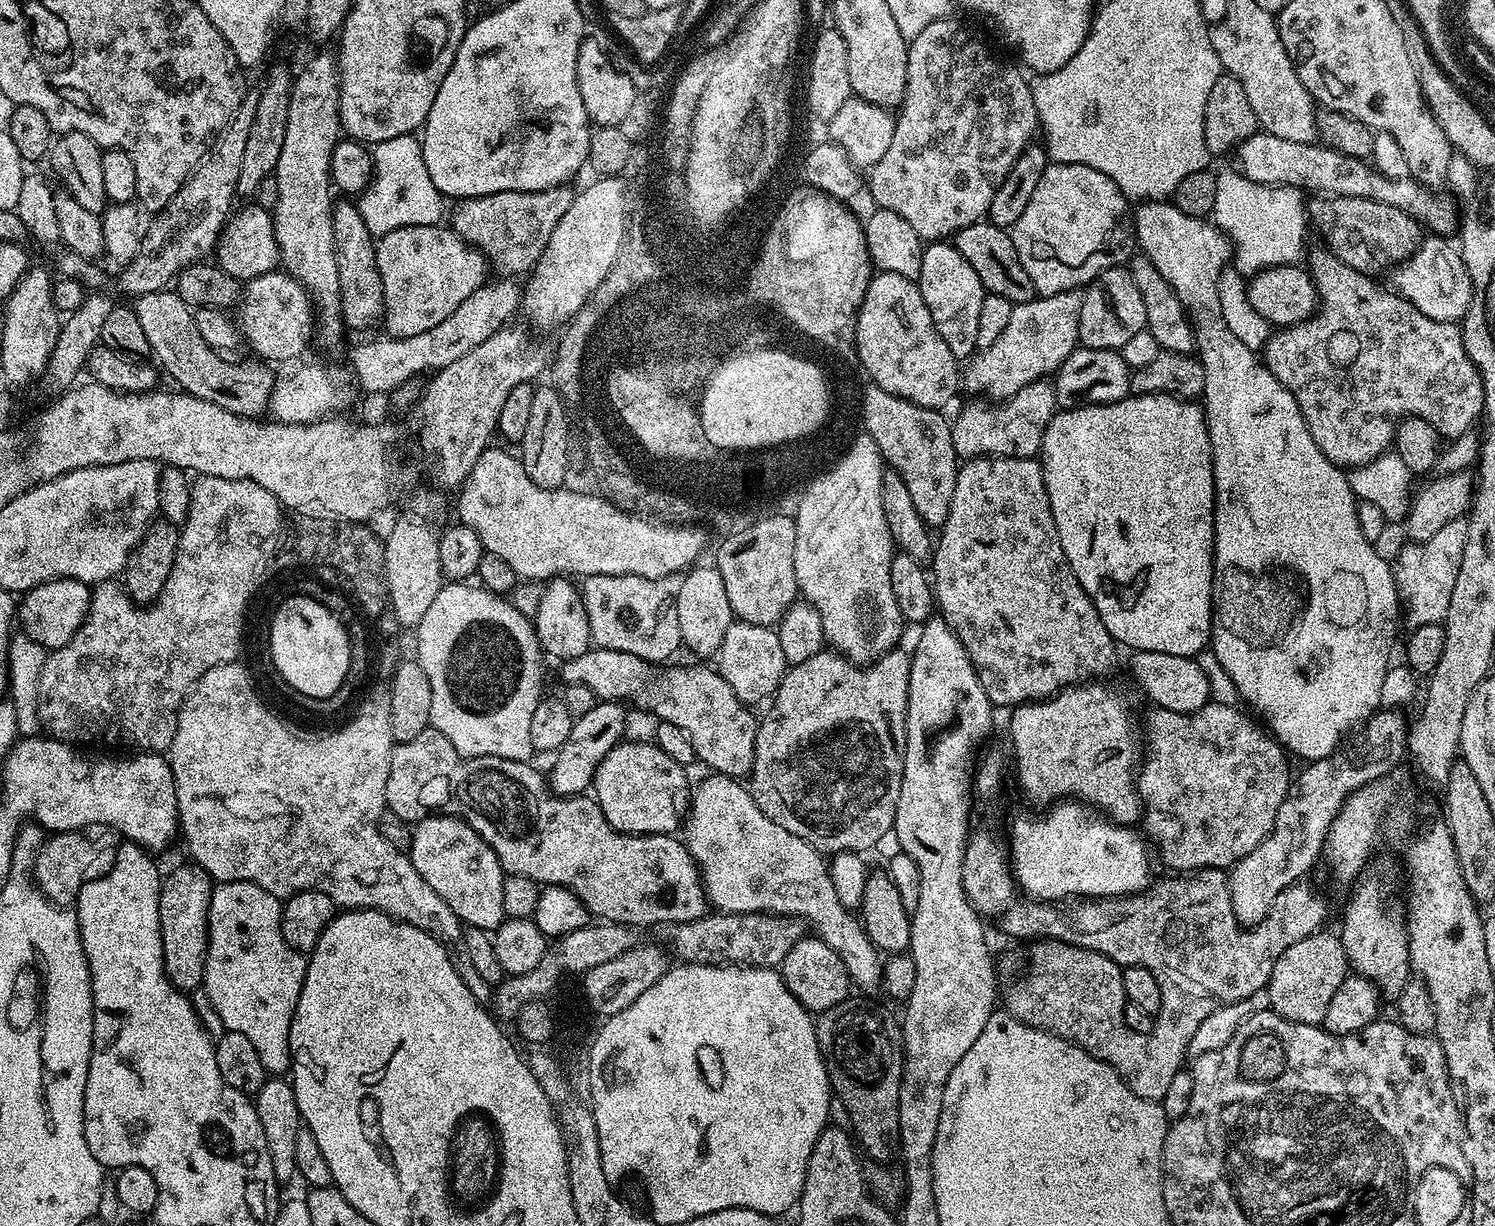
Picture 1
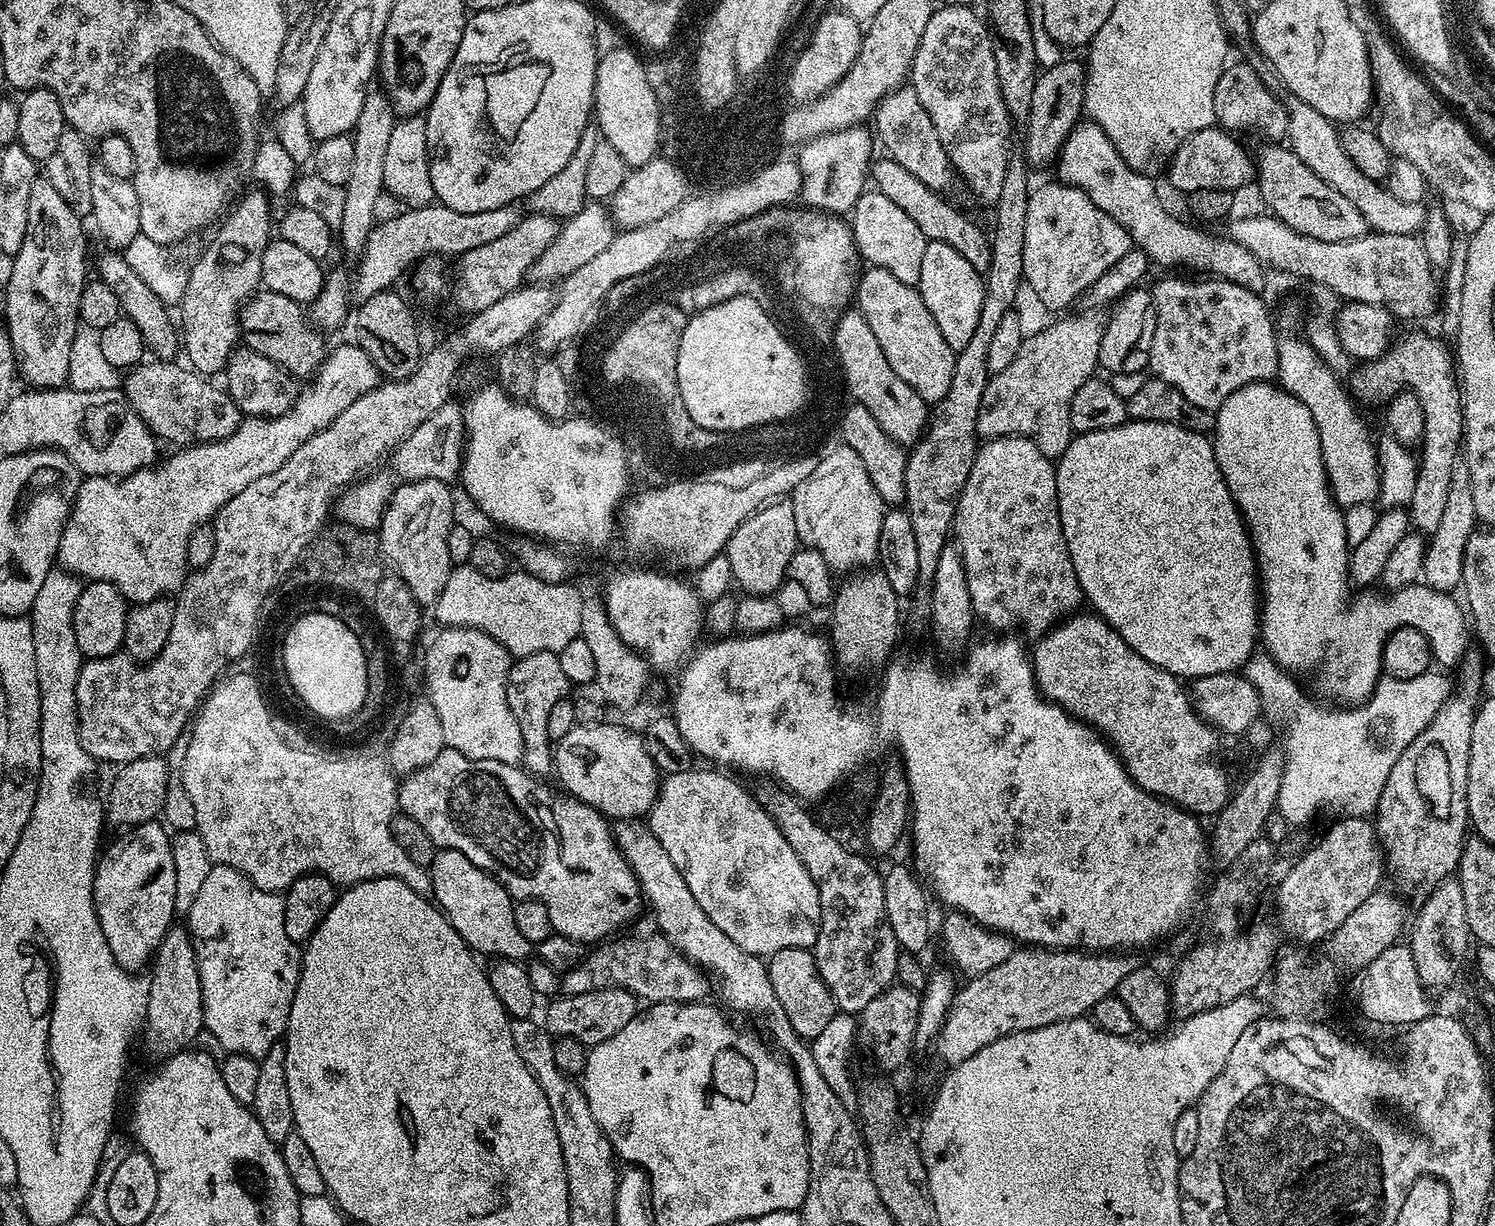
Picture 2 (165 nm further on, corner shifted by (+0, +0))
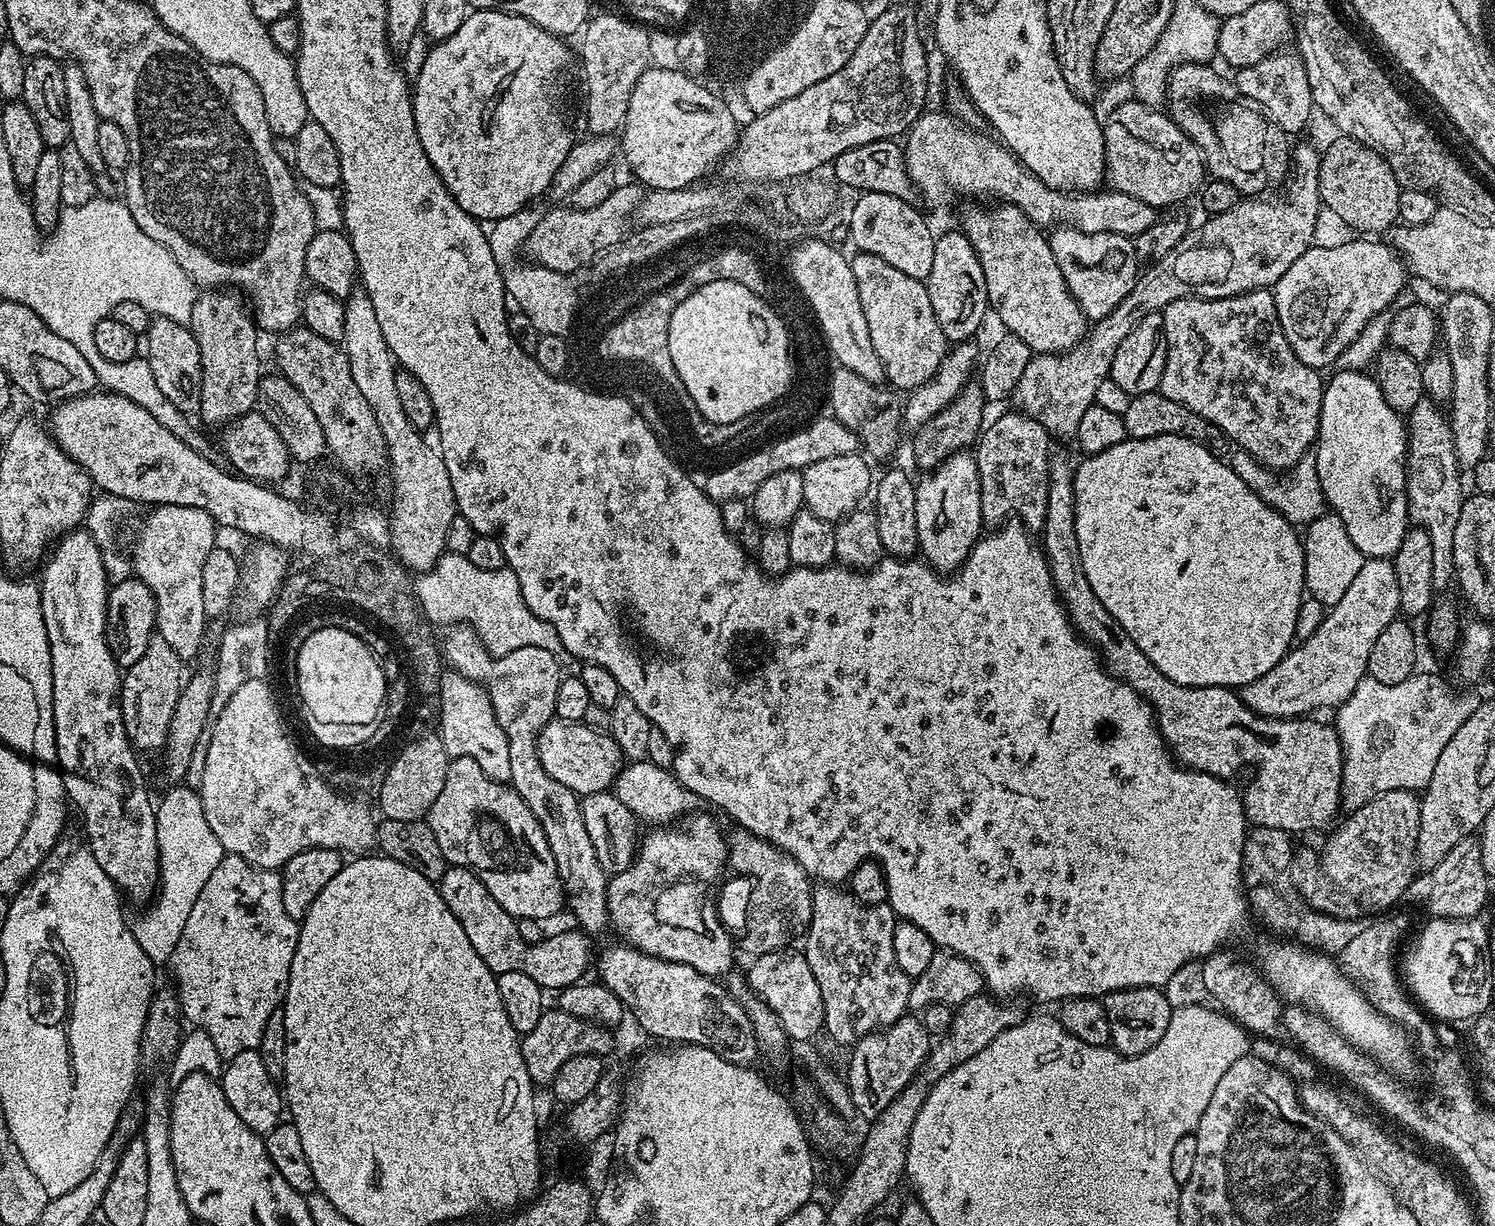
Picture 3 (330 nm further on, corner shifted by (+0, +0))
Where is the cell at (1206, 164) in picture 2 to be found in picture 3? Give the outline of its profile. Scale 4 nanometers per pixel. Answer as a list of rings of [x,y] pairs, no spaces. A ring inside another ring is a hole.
[[[1129,98],[1125,104],[1118,105],[1108,117],[1103,117],[1102,129],[1106,180],[1115,191],[1130,194],[1130,198],[1138,198],[1151,208],[1163,210],[1186,199],[1192,191],[1193,195],[1205,183],[1204,155],[1198,150],[1196,143],[1175,124],[1167,111],[1157,110],[1135,98]]]

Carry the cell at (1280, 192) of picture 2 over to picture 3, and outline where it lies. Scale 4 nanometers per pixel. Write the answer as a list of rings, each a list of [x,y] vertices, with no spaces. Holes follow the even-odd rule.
[[[1207,63],[1202,64],[1179,64],[1178,67],[1173,68],[1170,75],[1168,75],[1168,91],[1166,93],[1166,111],[1175,124],[1186,133],[1191,140],[1196,143],[1198,150],[1204,155],[1204,167],[1215,179],[1221,180],[1222,182],[1230,182],[1230,186],[1234,186],[1243,194],[1245,197],[1255,196],[1263,193],[1271,184],[1285,183],[1286,177],[1290,172],[1290,143],[1288,144],[1289,137],[1281,130],[1277,124],[1270,122],[1268,117],[1256,107],[1255,104],[1251,104],[1241,92],[1236,90],[1236,85],[1231,79],[1228,80],[1224,76],[1219,76],[1214,69],[1208,68]]]

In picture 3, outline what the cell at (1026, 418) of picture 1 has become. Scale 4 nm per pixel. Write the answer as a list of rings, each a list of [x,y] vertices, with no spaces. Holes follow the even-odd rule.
[[[1300,144],[1290,152],[1290,175],[1286,180],[1288,196],[1268,196],[1272,194],[1257,194],[1242,198],[1230,210],[1226,210],[1217,216],[1209,215],[1205,224],[1189,227],[1188,232],[1170,250],[1170,254],[1162,254],[1160,260],[1153,260],[1147,265],[1148,268],[1136,277],[1136,284],[1122,298],[1122,302],[1106,318],[1095,321],[1085,339],[1072,347],[1069,352],[1054,353],[1041,352],[1033,355],[1032,361],[1026,366],[1022,378],[1014,393],[1015,407],[1023,415],[1029,416],[1034,422],[1038,422],[1053,437],[1075,437],[1078,430],[1078,421],[1082,414],[1086,414],[1089,406],[1096,403],[1098,385],[1109,379],[1114,354],[1118,354],[1118,346],[1126,339],[1126,334],[1146,318],[1151,312],[1163,313],[1170,302],[1187,296],[1201,296],[1207,300],[1218,298],[1230,298],[1241,296],[1247,292],[1253,292],[1259,288],[1271,289],[1282,278],[1282,274],[1293,266],[1294,262],[1302,254],[1311,248],[1316,239],[1316,223],[1320,220],[1322,205],[1320,203],[1320,191],[1318,190],[1318,170],[1320,169],[1320,152],[1312,149],[1308,144]]]

